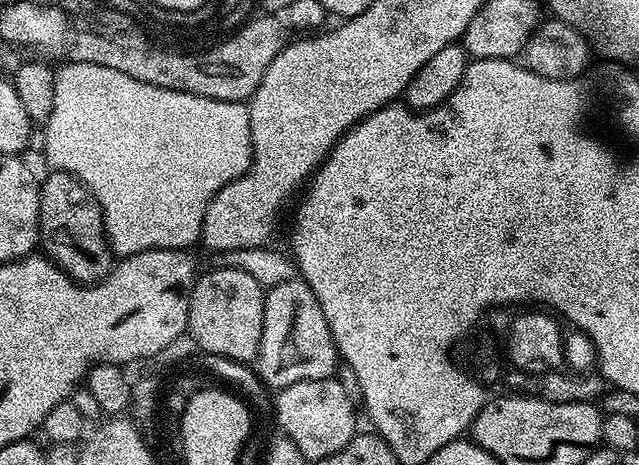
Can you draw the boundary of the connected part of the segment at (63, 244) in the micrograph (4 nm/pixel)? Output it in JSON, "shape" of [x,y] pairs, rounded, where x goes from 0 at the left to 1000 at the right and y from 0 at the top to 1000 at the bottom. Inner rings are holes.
{"shape":[[[88,366],[78,374],[74,387],[66,387],[61,406],[61,531],[66,546],[125,613],[156,609],[174,585],[177,542],[167,520],[167,497],[161,490],[161,454],[155,447],[155,434],[117,376]]]}

